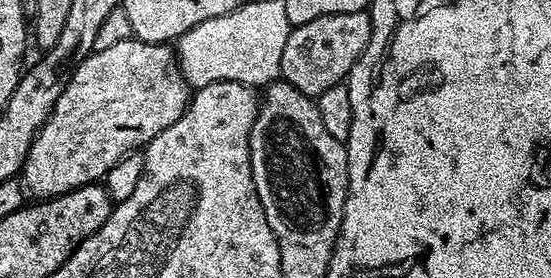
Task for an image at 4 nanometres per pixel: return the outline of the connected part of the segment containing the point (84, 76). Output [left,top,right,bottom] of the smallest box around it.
[19,39,190,199]

